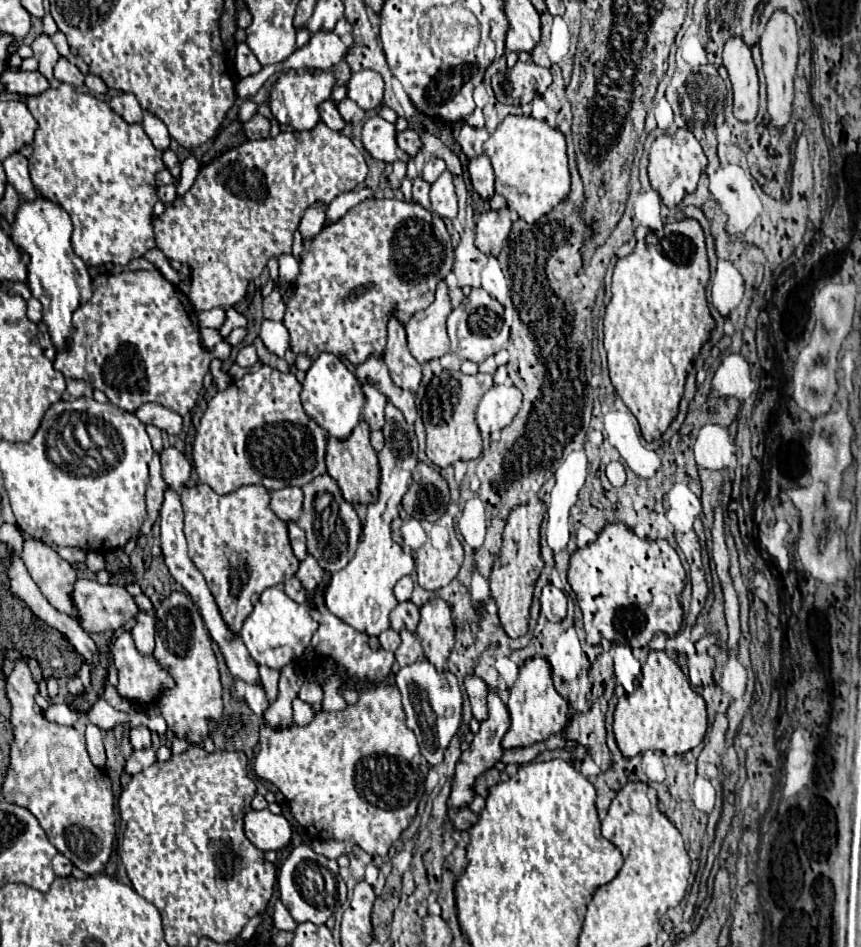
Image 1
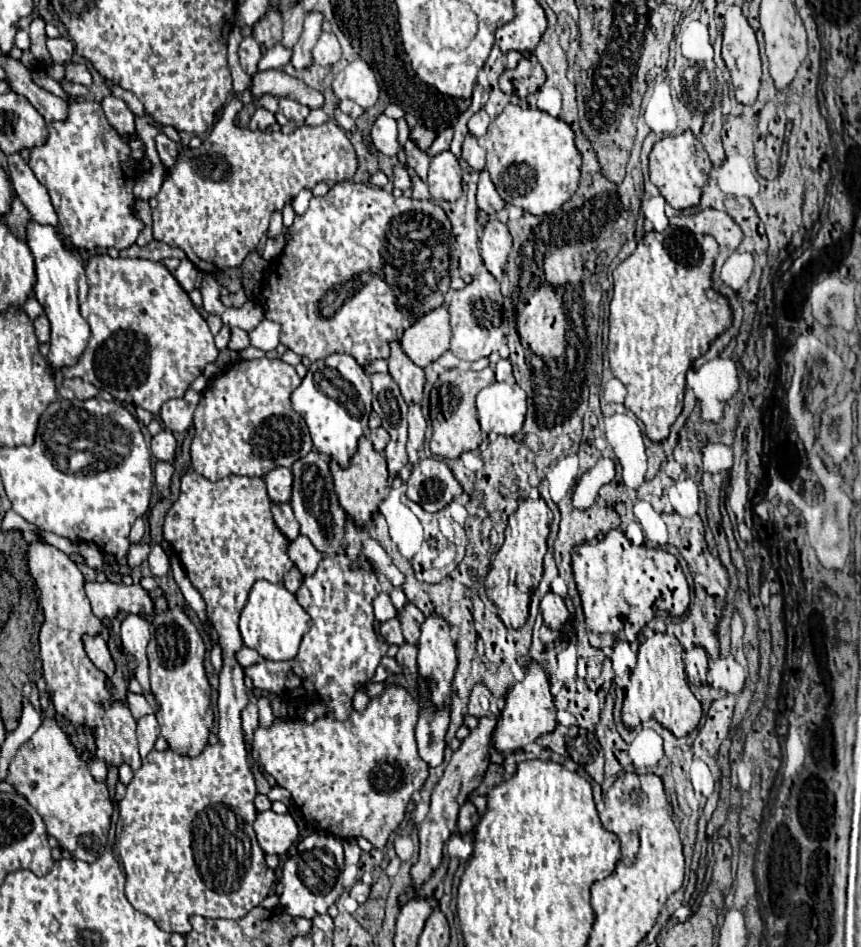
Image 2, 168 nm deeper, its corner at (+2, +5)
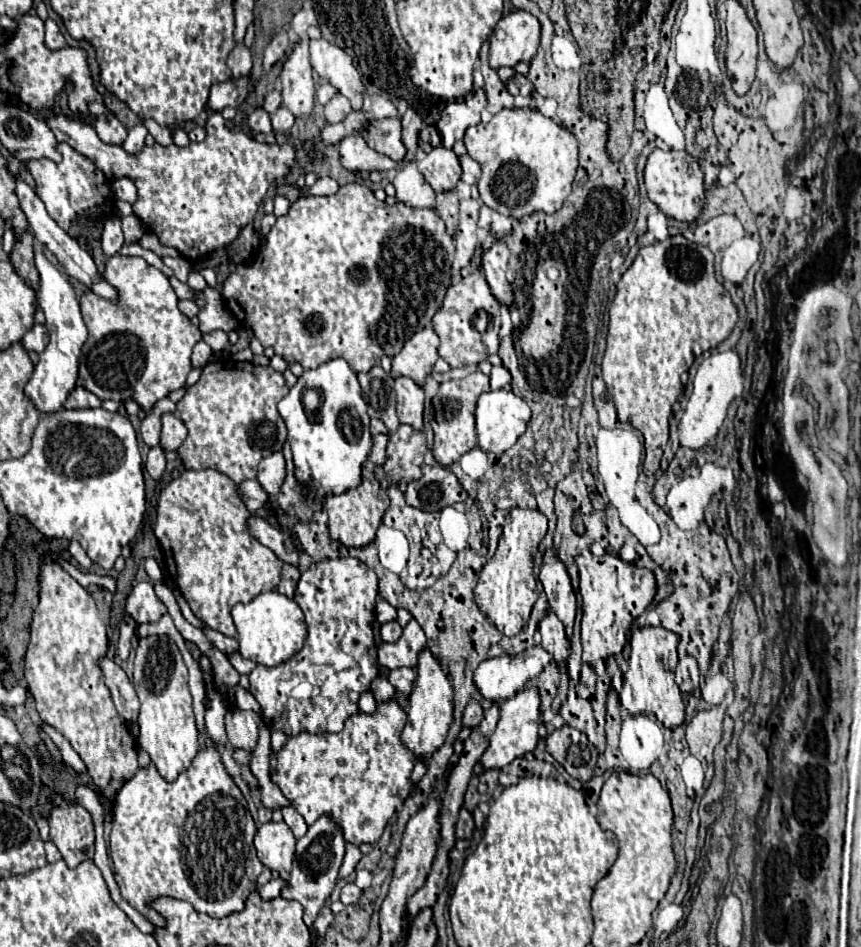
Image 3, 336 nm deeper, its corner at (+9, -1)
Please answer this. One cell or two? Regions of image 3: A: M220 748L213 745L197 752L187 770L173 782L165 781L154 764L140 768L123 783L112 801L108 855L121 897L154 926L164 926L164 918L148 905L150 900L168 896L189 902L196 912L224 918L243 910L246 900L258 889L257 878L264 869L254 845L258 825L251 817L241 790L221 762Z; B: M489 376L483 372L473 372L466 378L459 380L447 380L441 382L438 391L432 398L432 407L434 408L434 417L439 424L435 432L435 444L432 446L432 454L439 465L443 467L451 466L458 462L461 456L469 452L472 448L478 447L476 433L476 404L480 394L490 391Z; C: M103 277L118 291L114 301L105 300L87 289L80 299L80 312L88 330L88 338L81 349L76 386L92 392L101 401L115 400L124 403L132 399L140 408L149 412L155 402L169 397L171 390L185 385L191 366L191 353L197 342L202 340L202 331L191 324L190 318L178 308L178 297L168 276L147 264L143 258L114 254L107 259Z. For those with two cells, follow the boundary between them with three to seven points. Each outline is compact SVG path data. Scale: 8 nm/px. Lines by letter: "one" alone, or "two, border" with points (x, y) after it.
A: one
B: one
C: one

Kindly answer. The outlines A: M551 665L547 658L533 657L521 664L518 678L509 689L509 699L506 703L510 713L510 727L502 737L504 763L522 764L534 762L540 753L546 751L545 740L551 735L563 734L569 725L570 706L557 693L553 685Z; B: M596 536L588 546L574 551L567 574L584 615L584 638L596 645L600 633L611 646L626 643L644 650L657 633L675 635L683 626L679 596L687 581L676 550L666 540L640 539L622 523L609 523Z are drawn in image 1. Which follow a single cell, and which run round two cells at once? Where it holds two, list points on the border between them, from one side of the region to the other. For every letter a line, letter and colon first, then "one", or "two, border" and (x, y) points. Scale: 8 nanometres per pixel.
A: two, border (544, 742), (539, 741), (529, 746), (519, 746), (503, 750)
B: one

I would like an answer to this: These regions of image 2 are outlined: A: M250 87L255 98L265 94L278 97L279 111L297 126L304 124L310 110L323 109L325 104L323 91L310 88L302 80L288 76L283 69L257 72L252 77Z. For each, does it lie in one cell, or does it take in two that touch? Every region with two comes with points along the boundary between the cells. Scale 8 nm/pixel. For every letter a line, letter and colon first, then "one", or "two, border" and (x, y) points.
A: two, border (278, 97), (282, 95), (292, 97), (311, 109)

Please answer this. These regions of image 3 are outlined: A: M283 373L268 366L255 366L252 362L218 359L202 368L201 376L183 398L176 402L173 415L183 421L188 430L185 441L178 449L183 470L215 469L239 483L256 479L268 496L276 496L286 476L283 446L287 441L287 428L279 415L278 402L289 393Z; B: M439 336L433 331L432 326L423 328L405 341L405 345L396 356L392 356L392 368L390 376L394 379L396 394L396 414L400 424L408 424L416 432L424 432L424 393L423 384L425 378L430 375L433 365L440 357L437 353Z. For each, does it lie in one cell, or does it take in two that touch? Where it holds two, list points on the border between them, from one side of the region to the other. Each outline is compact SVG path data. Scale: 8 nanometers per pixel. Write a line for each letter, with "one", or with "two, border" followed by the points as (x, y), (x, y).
A: two, border (281, 451), (269, 453), (258, 462), (256, 478)
B: two, border (394, 379), (401, 375), (410, 377), (422, 387)

